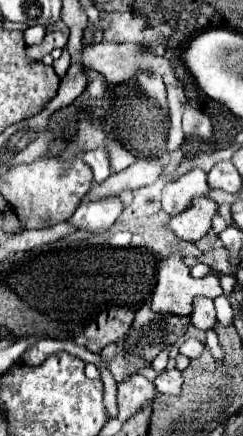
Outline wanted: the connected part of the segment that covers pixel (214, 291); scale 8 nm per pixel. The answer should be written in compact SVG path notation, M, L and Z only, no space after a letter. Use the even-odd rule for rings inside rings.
M176 248L162 262L158 272L158 284L152 294L152 310L156 314L192 314L198 296L216 298L222 294L220 282L214 274L192 278L190 268L176 254Z

